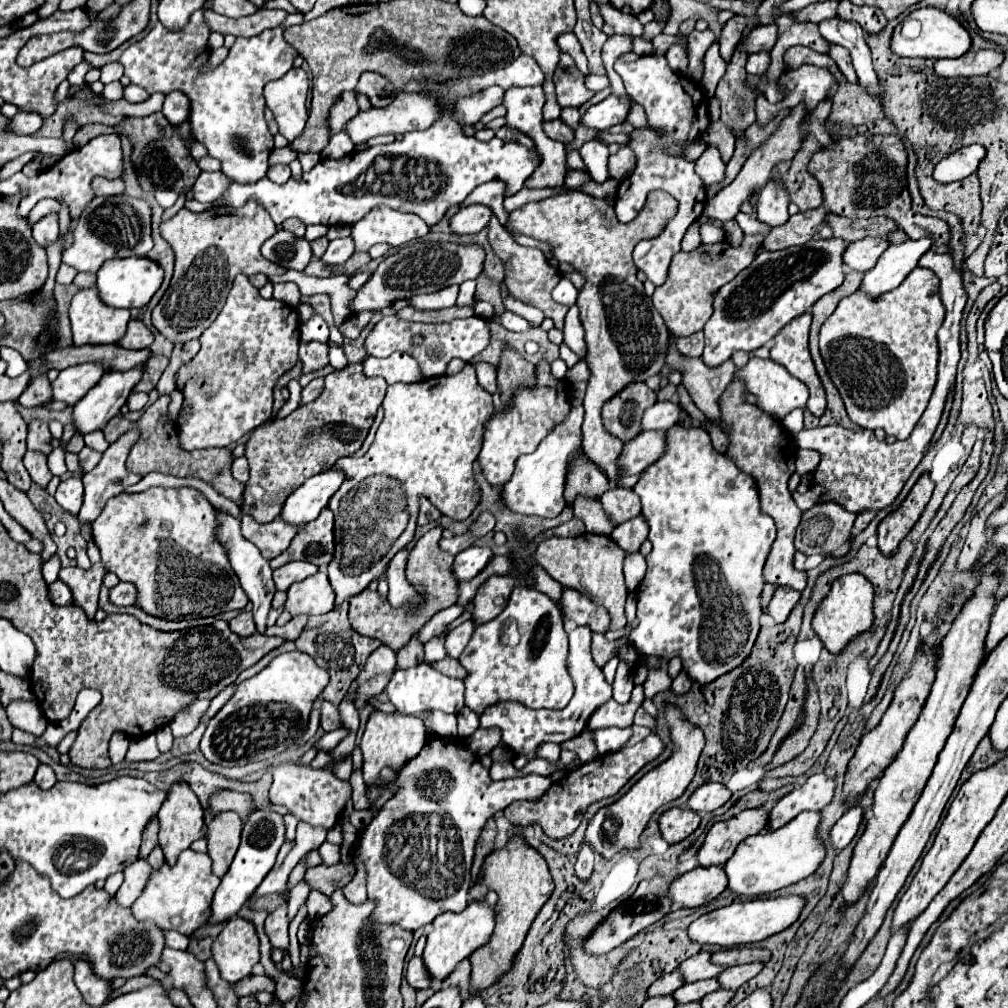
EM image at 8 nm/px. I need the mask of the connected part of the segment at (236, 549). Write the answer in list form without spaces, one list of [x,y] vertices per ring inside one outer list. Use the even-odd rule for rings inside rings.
[[[218,512],[218,518],[222,520],[222,524],[218,528],[218,538],[226,544],[232,568],[234,568],[236,576],[240,578],[240,584],[242,584],[244,592],[248,594],[250,602],[254,604],[252,606],[252,614],[254,614],[254,622],[256,622],[256,632],[258,634],[266,634],[266,628],[268,628],[266,626],[266,618],[268,618],[268,610],[272,606],[272,598],[274,598],[274,592],[276,592],[268,560],[262,558],[260,550],[240,534],[240,520],[238,518],[232,518],[232,516],[224,514],[224,512]]]

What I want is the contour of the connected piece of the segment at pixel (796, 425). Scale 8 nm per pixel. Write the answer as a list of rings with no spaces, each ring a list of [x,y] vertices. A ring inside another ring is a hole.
[[[796,410],[796,412],[790,412],[784,420],[782,420],[782,426],[790,432],[790,434],[798,434],[804,424],[802,424],[802,410]]]

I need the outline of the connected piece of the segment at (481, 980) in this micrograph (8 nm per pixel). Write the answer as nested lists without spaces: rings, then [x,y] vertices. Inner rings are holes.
[[[514,836],[506,848],[492,852],[482,866],[482,882],[478,882],[470,890],[470,900],[484,900],[488,892],[498,894],[498,904],[494,906],[496,914],[496,928],[492,934],[490,944],[478,948],[470,956],[472,964],[472,976],[470,976],[470,994],[478,994],[480,990],[492,986],[496,980],[500,980],[506,972],[510,972],[510,966],[514,962],[516,952],[522,948],[526,932],[530,930],[530,924],[538,916],[542,904],[550,898],[550,892],[554,890],[552,876],[548,872],[546,860],[532,850],[520,836]]]

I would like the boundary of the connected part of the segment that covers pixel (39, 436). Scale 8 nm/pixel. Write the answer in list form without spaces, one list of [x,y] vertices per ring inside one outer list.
[[[30,422],[28,424],[28,450],[48,456],[52,452],[50,440],[52,440],[52,436],[50,436],[48,424],[44,424],[44,422]]]

